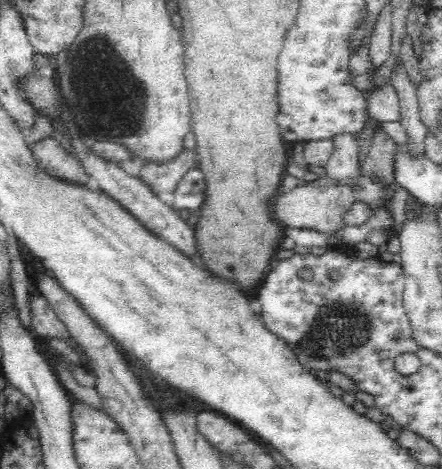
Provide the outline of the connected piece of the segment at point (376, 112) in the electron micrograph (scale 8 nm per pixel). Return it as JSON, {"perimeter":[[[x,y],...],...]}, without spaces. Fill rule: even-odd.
{"perimeter":[[[389,77],[383,84],[364,91],[366,109],[375,121],[397,121],[399,101],[395,84]]]}

